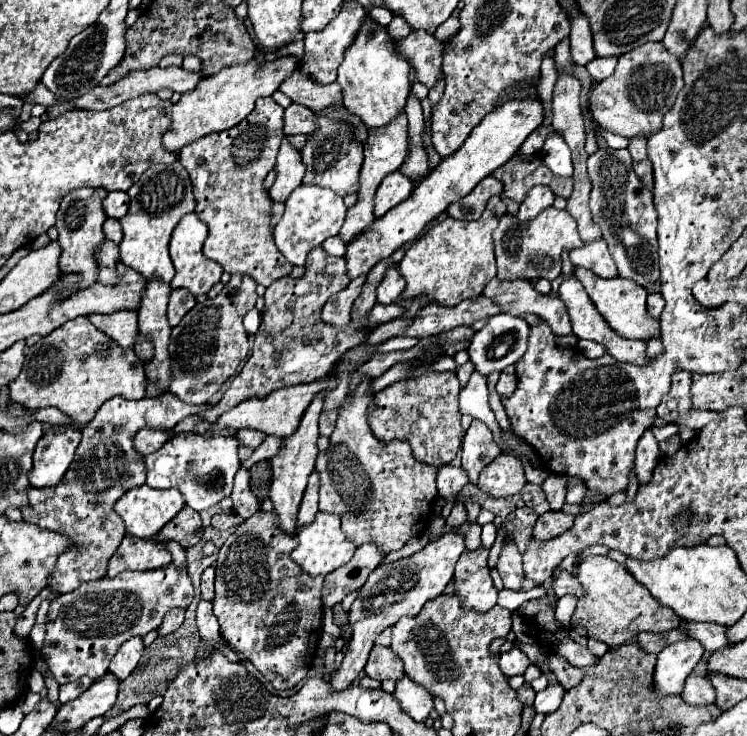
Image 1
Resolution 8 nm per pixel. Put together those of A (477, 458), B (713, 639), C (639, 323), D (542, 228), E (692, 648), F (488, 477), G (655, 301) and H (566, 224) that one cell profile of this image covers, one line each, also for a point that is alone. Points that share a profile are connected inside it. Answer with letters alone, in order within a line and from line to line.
A
B
C
D H
E
F
G

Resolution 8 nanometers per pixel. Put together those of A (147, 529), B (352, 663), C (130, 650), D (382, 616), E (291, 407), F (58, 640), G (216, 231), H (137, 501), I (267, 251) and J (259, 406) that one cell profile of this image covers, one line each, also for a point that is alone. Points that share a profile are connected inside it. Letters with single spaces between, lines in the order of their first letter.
A H
B D
C
E J
F
G I

